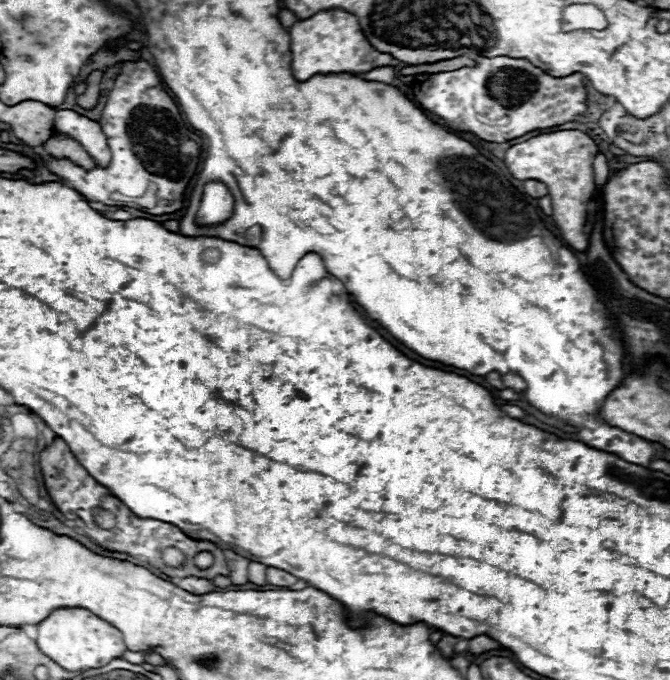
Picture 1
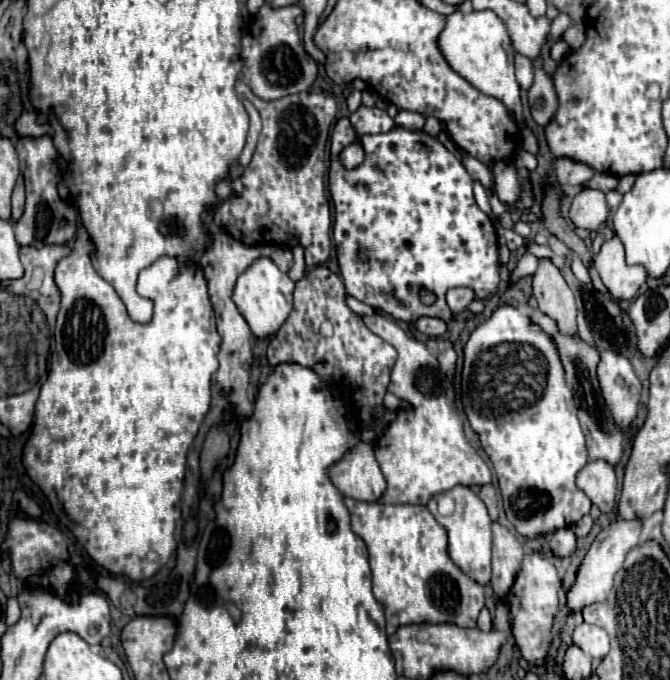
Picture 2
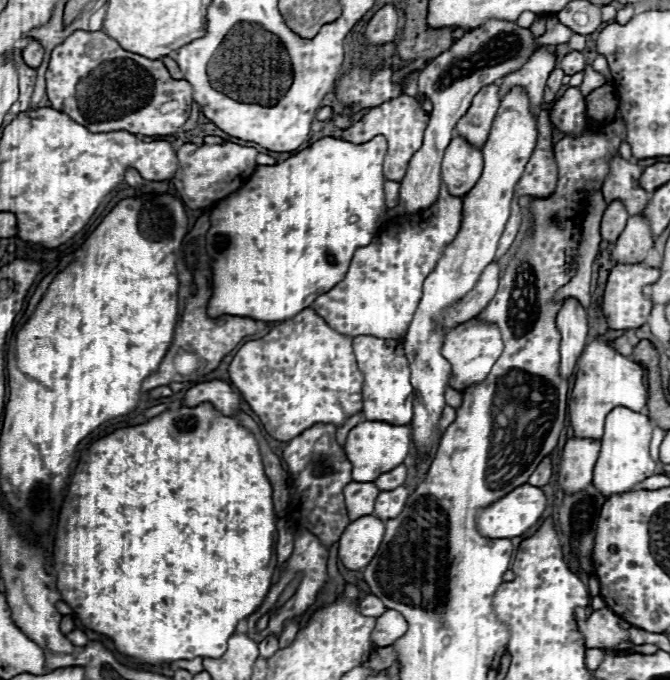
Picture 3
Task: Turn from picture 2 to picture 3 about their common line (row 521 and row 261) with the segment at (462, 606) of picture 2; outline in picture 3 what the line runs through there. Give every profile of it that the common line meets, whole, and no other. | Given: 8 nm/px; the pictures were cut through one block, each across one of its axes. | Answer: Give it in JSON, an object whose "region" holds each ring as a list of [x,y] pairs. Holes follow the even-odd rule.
{"region":[[[442,186],[438,202],[430,210],[394,230],[378,234],[374,238],[376,242],[358,248],[344,280],[312,302],[314,312],[322,316],[332,330],[350,338],[376,336],[402,340],[422,298],[422,282],[440,260],[442,248],[458,234],[460,218],[462,198],[448,194],[446,186]]]}

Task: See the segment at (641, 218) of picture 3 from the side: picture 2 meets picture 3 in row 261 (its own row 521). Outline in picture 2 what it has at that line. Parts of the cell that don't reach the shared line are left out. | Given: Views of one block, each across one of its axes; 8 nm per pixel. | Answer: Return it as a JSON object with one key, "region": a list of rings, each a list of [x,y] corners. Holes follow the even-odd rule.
{"region":[[[618,518],[596,536],[596,540],[592,542],[592,546],[590,546],[590,550],[588,550],[580,570],[578,570],[574,586],[568,592],[568,608],[570,608],[570,612],[582,610],[582,606],[586,606],[590,602],[606,600],[606,596],[610,592],[610,586],[614,582],[614,574],[622,568],[622,562],[624,562],[626,554],[638,544],[640,532],[642,532],[642,518],[634,518],[634,520]]]}

